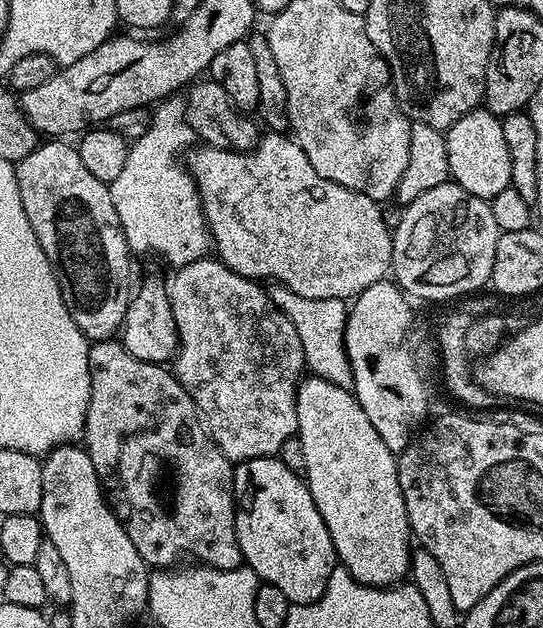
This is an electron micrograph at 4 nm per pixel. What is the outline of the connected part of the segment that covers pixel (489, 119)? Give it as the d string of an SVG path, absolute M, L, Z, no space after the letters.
M484 109L467 113L449 127L445 140L452 182L467 189L467 193L488 201L511 185L511 157L507 153L507 141L503 138L503 125L498 116Z

